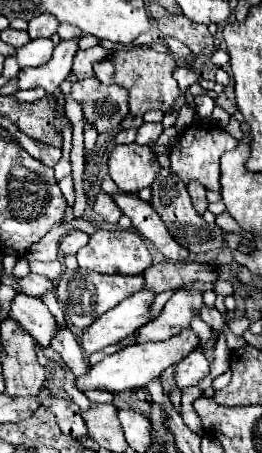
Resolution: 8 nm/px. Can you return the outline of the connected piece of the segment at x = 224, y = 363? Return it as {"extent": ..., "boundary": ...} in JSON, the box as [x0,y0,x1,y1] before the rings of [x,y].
{"extent":[199,332,230,392],"boundary":[[[219,332],[219,338],[214,348],[214,360],[210,366],[210,374],[199,384],[199,388],[205,392],[211,382],[219,375],[230,369],[230,351],[226,345],[226,337],[223,332]]]}

